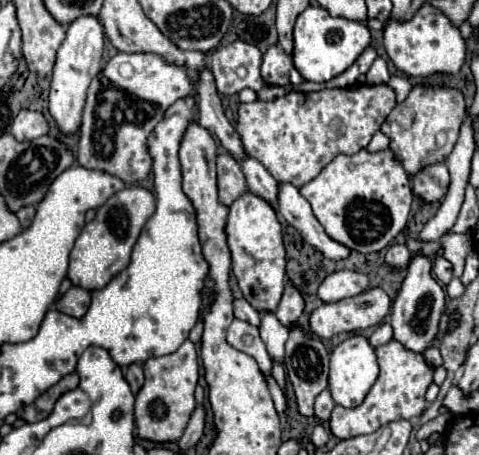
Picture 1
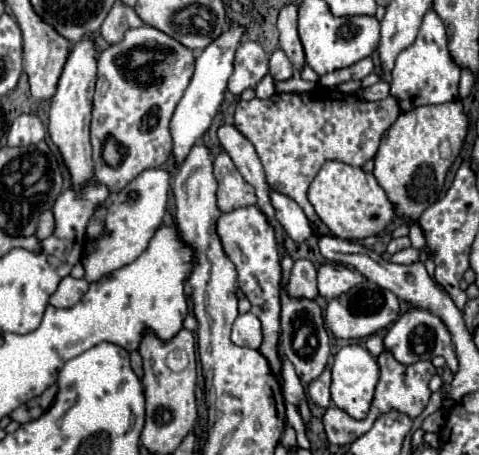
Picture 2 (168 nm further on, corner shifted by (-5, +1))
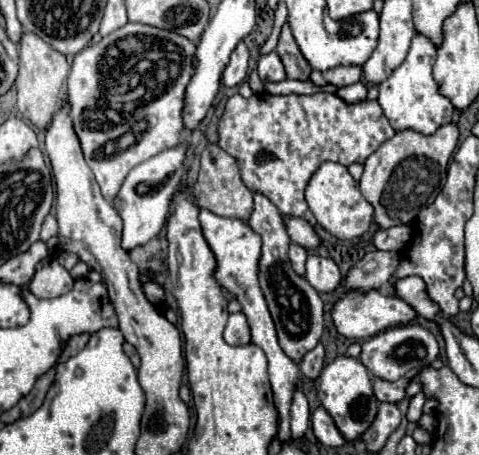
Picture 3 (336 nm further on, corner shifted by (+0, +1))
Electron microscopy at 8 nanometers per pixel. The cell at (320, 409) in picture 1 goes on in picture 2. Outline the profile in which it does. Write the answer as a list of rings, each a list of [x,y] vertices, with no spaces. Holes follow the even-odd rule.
[[[330,366],[324,368],[324,372],[322,372],[322,376],[318,376],[318,380],[312,380],[308,384],[308,394],[318,406],[328,408],[328,404],[330,404]]]

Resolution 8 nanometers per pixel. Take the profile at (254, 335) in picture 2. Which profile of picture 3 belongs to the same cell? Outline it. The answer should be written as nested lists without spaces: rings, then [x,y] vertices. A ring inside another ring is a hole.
[[[243,312],[231,314],[225,326],[225,342],[231,346],[237,346],[237,344],[249,344],[249,340],[251,336],[249,336],[249,324],[245,314]]]

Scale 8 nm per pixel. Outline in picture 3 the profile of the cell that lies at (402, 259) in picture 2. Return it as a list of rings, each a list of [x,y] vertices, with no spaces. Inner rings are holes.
[[[369,252],[347,276],[347,288],[383,288],[399,266],[397,252]]]

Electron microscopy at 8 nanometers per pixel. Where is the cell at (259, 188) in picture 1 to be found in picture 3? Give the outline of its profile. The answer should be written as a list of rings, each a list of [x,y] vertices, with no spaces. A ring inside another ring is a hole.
[[[283,216],[283,224],[287,228],[287,234],[289,234],[291,242],[295,242],[303,248],[317,248],[319,246],[321,238],[309,226],[307,220],[301,220],[301,218],[295,218],[295,216]]]

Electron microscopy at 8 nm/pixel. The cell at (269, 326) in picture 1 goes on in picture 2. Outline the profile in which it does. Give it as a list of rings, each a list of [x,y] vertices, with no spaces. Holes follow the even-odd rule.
[[[282,354],[282,378],[284,378],[284,386],[282,386],[282,394],[284,394],[284,400],[294,404],[302,416],[304,422],[308,422],[312,418],[312,412],[308,408],[308,400],[306,400],[306,394],[304,394],[304,386],[302,382],[298,380],[296,372],[294,372],[294,366],[286,360],[286,356]]]

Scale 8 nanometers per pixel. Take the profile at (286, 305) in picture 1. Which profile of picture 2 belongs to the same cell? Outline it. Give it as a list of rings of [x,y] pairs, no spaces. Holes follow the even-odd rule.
[[[296,260],[290,280],[288,294],[294,298],[316,298],[316,268],[310,260]]]

